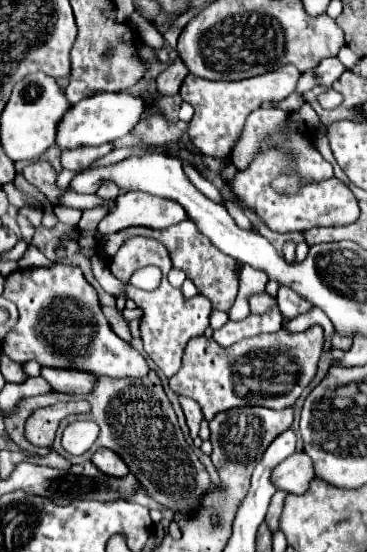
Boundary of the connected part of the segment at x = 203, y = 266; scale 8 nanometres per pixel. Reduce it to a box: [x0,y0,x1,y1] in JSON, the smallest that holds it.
[100,221,238,311]

